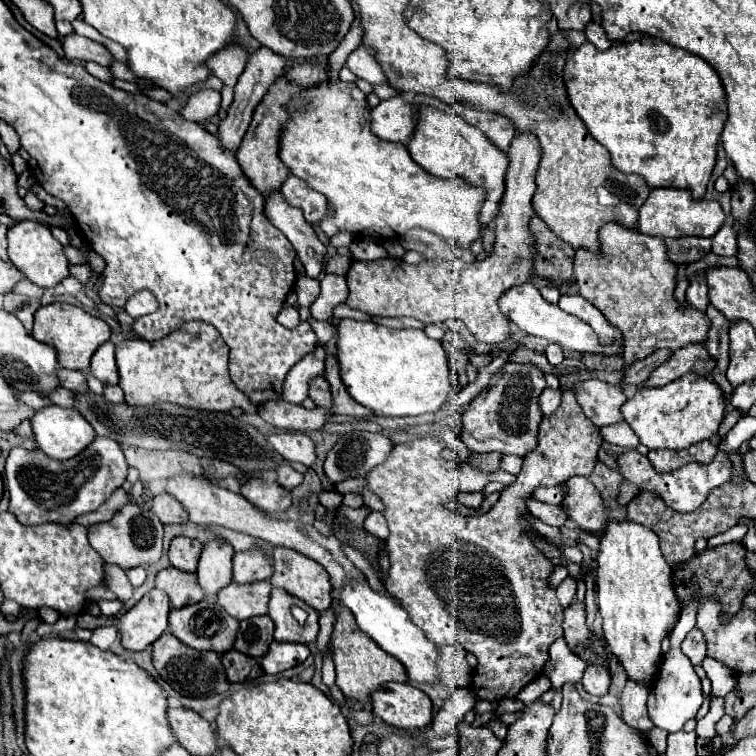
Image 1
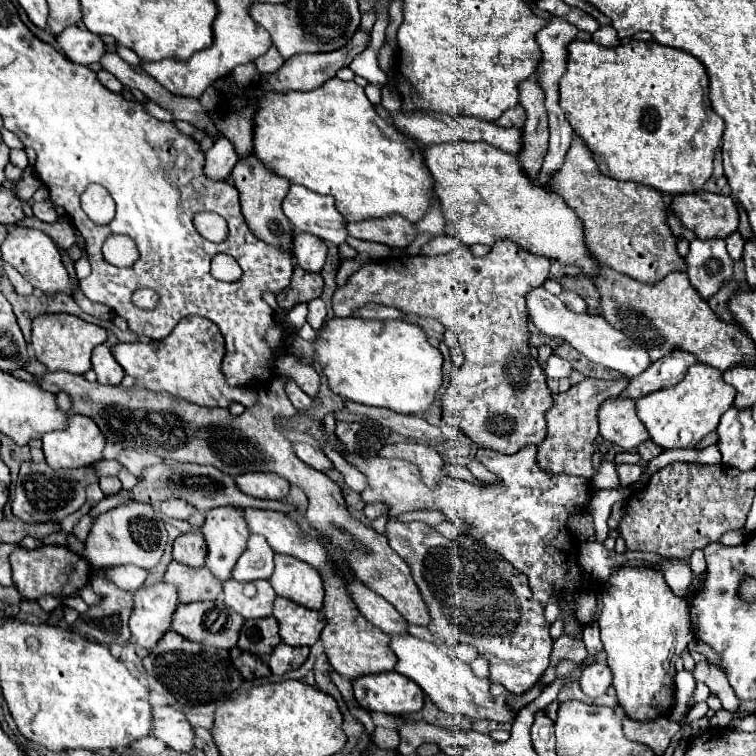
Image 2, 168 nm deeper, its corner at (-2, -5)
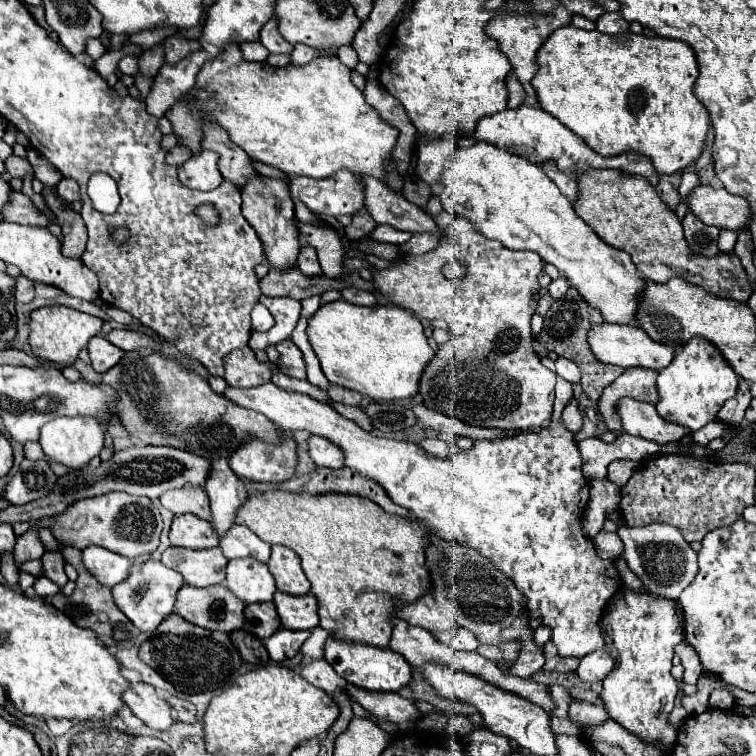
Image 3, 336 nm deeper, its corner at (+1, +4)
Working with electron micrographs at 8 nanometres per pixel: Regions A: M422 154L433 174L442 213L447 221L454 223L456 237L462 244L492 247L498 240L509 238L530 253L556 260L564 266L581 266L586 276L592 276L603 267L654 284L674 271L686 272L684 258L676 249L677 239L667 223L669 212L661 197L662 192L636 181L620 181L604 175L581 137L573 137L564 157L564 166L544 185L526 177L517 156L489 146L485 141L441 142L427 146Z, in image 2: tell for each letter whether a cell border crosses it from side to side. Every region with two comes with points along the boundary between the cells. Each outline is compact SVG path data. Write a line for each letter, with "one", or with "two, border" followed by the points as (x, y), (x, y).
A: two, border (542, 185), (551, 192), (558, 194), (580, 220), (582, 241), (590, 256), (600, 267)

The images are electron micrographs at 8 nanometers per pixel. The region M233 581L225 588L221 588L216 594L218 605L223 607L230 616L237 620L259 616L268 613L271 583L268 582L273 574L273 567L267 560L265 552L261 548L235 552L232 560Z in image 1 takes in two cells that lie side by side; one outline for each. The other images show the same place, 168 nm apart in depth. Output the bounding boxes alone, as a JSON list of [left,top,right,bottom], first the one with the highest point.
[[232,548,273,584],[215,580,272,621]]

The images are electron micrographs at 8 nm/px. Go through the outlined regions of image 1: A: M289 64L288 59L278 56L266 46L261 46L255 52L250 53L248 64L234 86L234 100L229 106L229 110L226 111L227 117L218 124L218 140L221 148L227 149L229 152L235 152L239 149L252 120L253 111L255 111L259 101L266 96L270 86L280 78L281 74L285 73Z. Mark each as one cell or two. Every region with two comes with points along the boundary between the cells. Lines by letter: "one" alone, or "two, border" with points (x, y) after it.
A: one

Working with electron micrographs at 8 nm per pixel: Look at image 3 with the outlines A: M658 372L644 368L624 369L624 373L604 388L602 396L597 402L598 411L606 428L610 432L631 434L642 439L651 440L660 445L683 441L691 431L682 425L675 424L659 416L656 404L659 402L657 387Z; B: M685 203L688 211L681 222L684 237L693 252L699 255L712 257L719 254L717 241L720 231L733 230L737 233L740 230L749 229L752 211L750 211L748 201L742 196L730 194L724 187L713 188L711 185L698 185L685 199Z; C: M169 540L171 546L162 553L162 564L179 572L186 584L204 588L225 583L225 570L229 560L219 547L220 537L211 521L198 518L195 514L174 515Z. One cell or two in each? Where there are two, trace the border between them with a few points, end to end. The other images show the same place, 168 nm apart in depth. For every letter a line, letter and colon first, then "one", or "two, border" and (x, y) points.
A: two, border (655, 405), (628, 396), (621, 399), (616, 411), (622, 421), (622, 431)
B: two, border (688, 211), (690, 210), (707, 225), (714, 225), (721, 230)
C: two, border (171, 545), (191, 549), (218, 547)

